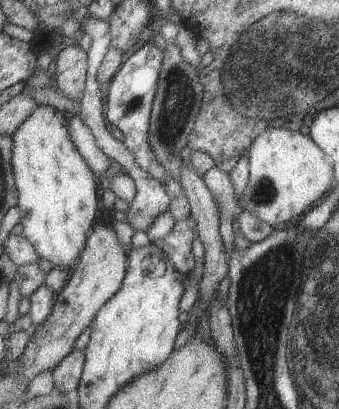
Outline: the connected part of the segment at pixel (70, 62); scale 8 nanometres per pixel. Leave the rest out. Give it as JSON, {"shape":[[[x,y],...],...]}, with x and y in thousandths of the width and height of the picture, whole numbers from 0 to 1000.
{"shape":[[[201,110],[168,139],[165,218],[215,247],[239,247],[260,176],[260,130],[233,110]]]}

